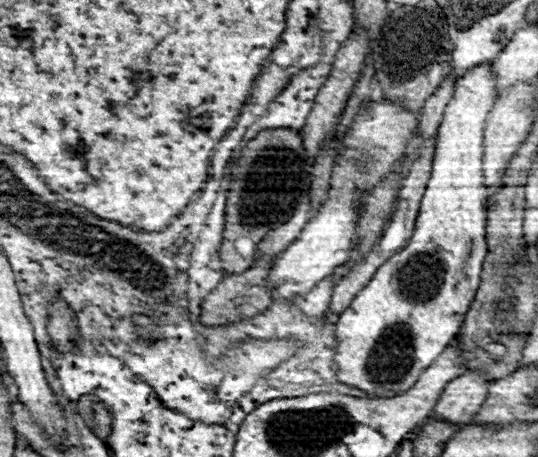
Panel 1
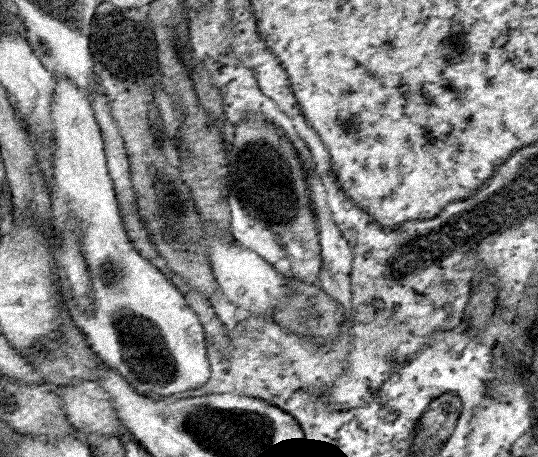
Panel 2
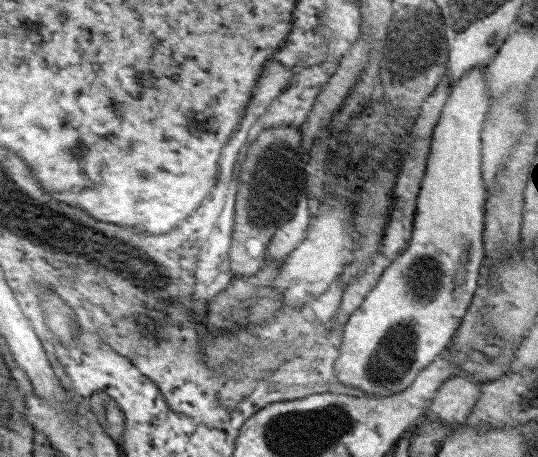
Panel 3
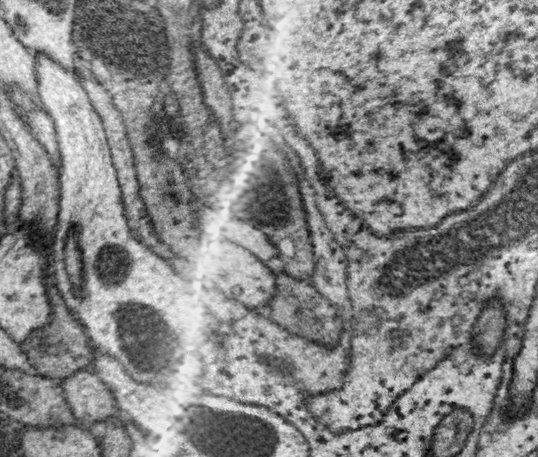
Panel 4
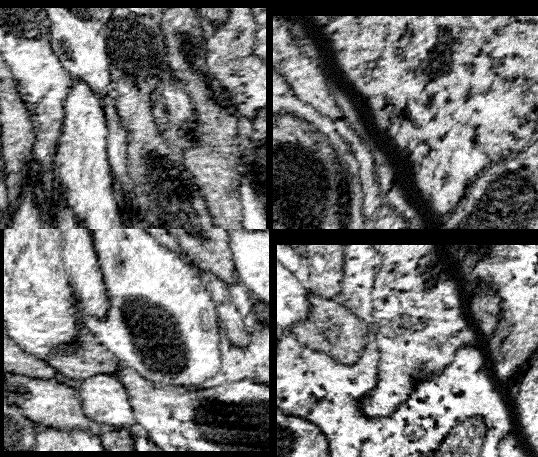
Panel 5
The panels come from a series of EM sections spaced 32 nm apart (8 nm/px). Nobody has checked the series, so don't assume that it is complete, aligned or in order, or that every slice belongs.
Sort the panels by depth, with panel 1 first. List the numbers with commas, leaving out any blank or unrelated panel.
1, 3, 4, 2, 5

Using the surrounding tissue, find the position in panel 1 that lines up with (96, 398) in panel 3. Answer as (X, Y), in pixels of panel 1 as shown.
(84, 400)

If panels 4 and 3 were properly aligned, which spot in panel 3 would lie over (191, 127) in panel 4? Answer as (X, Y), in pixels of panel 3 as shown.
(344, 129)

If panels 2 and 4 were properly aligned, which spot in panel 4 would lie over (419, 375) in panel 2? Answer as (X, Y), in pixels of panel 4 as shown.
(429, 391)

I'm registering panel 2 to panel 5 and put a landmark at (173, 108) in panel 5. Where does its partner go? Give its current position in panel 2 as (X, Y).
(167, 112)

